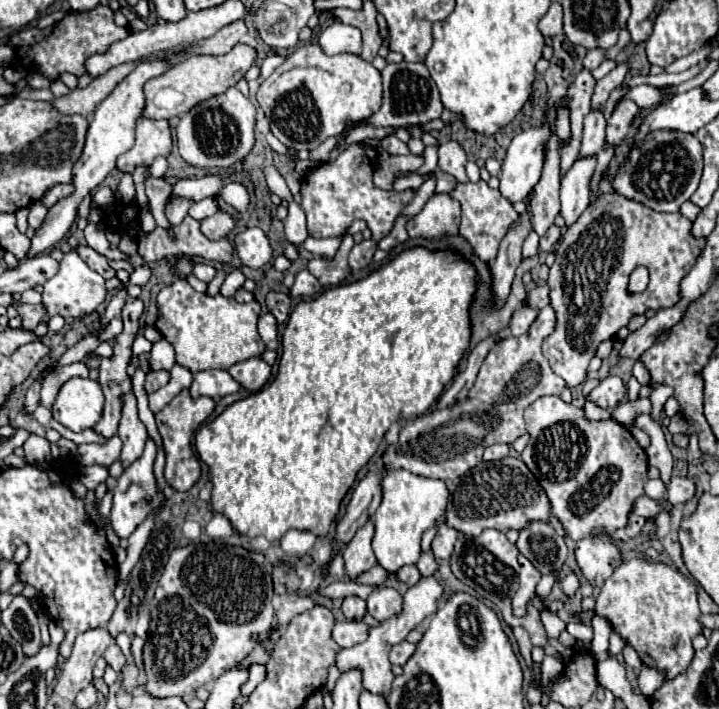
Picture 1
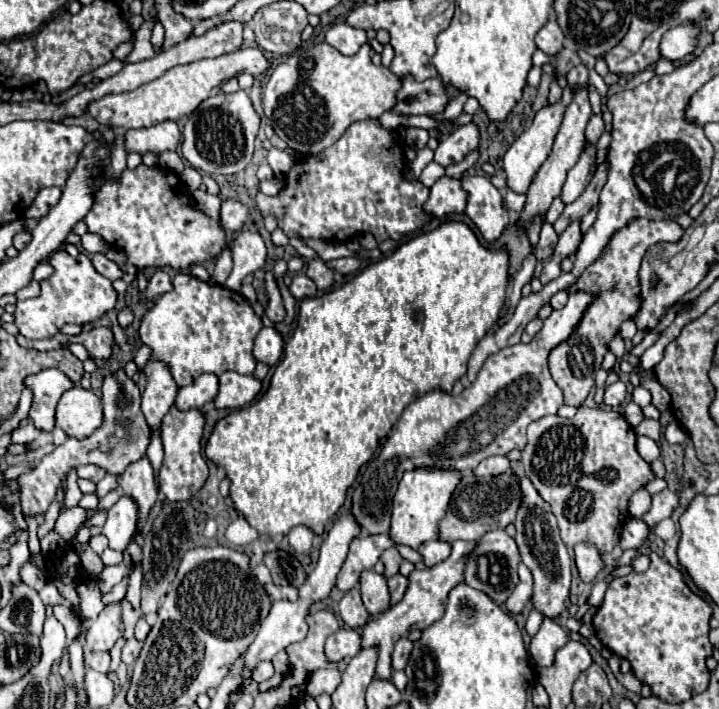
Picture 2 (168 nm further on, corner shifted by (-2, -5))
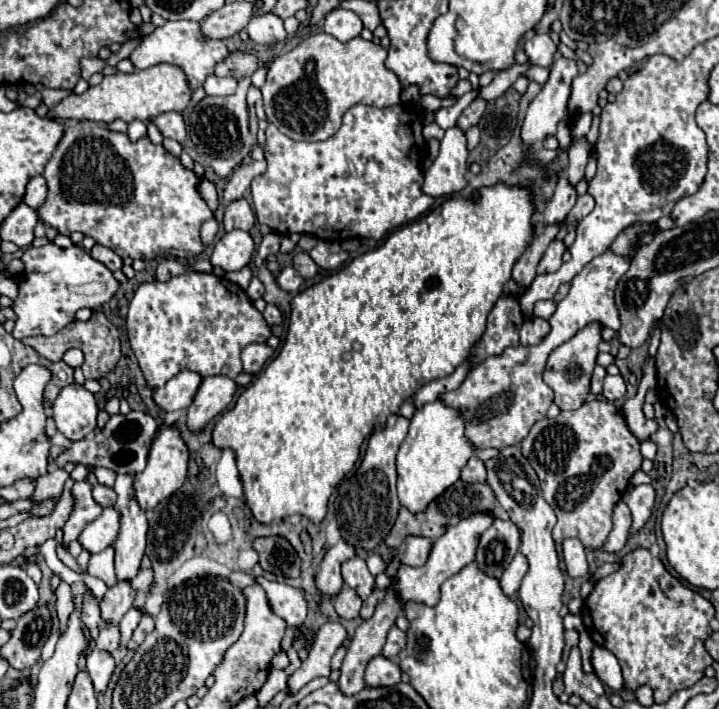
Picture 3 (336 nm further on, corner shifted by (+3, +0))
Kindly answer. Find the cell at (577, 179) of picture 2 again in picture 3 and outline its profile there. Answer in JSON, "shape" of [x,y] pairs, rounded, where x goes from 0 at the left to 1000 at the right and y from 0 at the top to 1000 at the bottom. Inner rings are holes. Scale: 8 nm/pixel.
{"shape":[[[780,247],[775,252],[775,264],[772,264],[772,275],[766,278],[758,300],[755,300],[755,312],[772,315],[772,312],[783,312],[791,300],[791,295],[800,289],[803,283],[803,269],[800,264],[791,258],[791,252],[786,247]]]}

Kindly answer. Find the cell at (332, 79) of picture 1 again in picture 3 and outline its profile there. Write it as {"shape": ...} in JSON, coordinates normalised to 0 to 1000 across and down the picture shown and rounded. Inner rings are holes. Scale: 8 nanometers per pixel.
{"shape":[[[441,47],[419,58],[402,75],[385,80],[371,100],[366,131],[366,151],[371,171],[408,199],[452,199],[471,179],[483,154],[491,148],[541,151],[552,148],[558,137],[558,114],[535,89],[538,72],[502,52],[485,61],[471,61],[455,47]]]}

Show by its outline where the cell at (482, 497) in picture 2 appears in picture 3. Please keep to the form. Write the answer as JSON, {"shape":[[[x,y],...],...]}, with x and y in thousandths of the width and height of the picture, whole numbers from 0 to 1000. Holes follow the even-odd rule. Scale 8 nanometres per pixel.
{"shape":[[[638,676],[633,684],[627,684],[627,687],[616,695],[616,701],[611,698],[611,701],[594,715],[594,726],[591,726],[591,724],[572,726],[566,718],[558,718],[558,721],[555,721],[555,729],[552,729],[552,735],[549,735],[549,740],[547,740],[544,752],[541,752],[541,757],[535,760],[535,769],[544,772],[544,774],[552,774],[552,772],[561,766],[561,760],[569,757],[569,755],[588,755],[588,757],[597,757],[597,760],[605,763],[605,760],[611,760],[611,757],[622,749],[624,740],[636,740],[638,735],[655,729],[658,724],[686,726],[686,721],[688,721],[688,707],[691,707],[691,704],[688,704],[688,695],[686,695],[686,690],[680,687],[677,678],[675,678],[675,681],[650,681],[650,684],[647,684],[647,678]]]}

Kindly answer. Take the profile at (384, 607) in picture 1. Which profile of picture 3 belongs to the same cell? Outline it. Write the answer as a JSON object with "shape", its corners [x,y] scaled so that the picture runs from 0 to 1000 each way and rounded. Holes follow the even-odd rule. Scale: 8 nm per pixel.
{"shape":[[[494,786],[488,791],[480,791],[477,800],[474,800],[474,808],[477,808],[480,822],[488,831],[494,831],[497,839],[505,848],[519,836],[519,831],[522,831],[522,814],[513,808],[505,786]]]}

